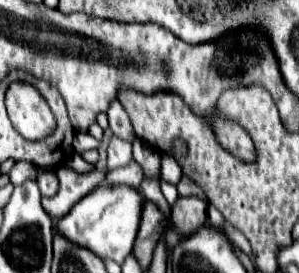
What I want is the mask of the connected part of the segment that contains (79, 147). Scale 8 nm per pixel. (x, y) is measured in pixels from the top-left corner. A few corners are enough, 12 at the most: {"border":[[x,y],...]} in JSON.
{"border":[[77,132],[73,147],[78,154],[96,149],[99,141],[88,133]]}

